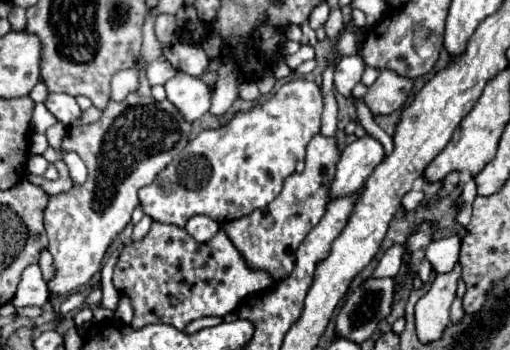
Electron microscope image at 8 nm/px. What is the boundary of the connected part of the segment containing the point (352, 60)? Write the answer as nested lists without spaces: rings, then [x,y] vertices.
[[[360,53],[342,57],[342,61],[338,63],[338,69],[334,73],[334,85],[336,85],[336,89],[344,97],[350,97],[352,89],[360,83],[360,79],[364,75],[364,69],[366,69],[366,65],[364,65],[364,59],[360,57]]]

